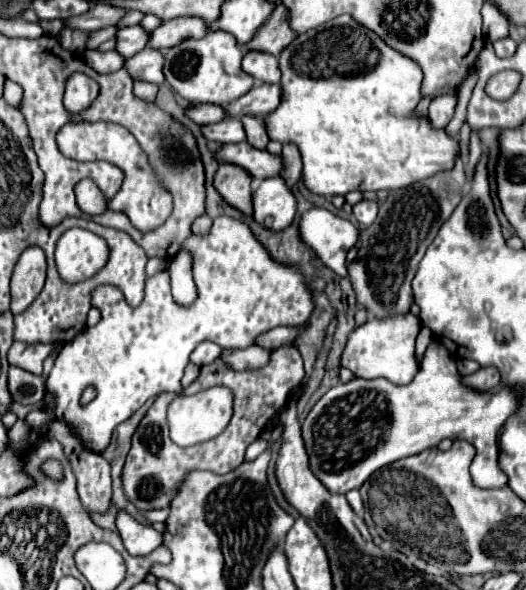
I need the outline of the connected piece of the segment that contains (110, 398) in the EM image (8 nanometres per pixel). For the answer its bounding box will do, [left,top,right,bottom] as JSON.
[47,215,315,453]

